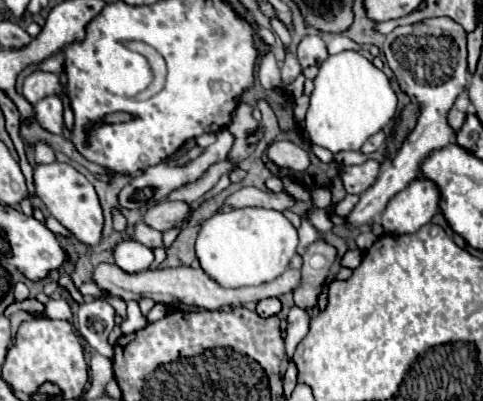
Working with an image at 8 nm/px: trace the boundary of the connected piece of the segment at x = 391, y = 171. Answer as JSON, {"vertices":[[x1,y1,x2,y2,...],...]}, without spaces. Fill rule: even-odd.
{"vertices":[[449,17,423,19,415,25,399,25,385,37,385,59,393,69,401,91,415,97,421,103,421,117,415,129,407,135,405,143,397,151,391,165,383,165,377,181,361,197,353,211,345,217,349,229,359,229,373,221,375,215,381,215,389,199,403,191,413,179,421,175,421,163,437,149,443,149,451,143,455,135,447,125,447,111,455,103,457,95,465,89,467,83,467,33,465,29]]}

